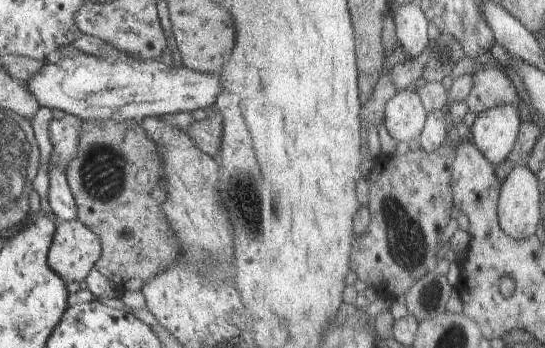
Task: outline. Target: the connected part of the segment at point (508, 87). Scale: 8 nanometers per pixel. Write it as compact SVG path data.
M500 66L486 67L475 74L476 87L469 97L471 109L479 114L498 106L522 107L522 97L516 83Z

